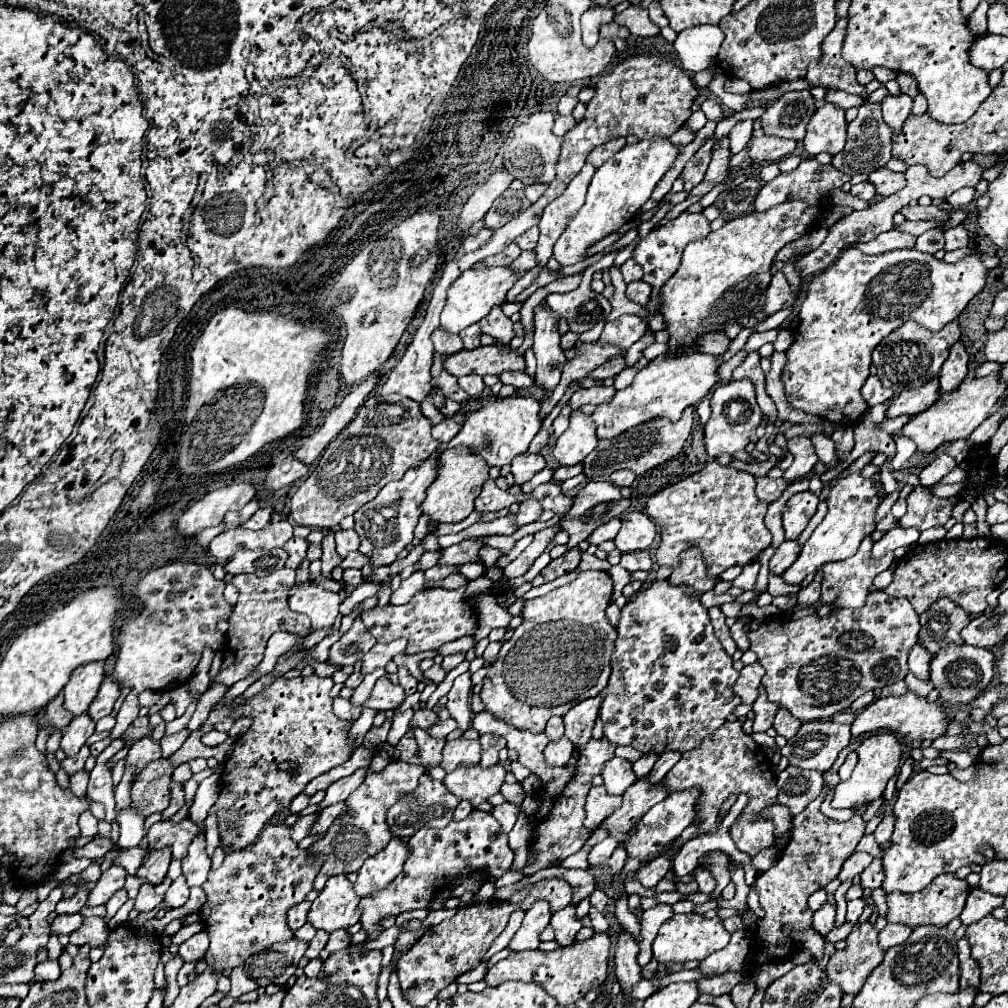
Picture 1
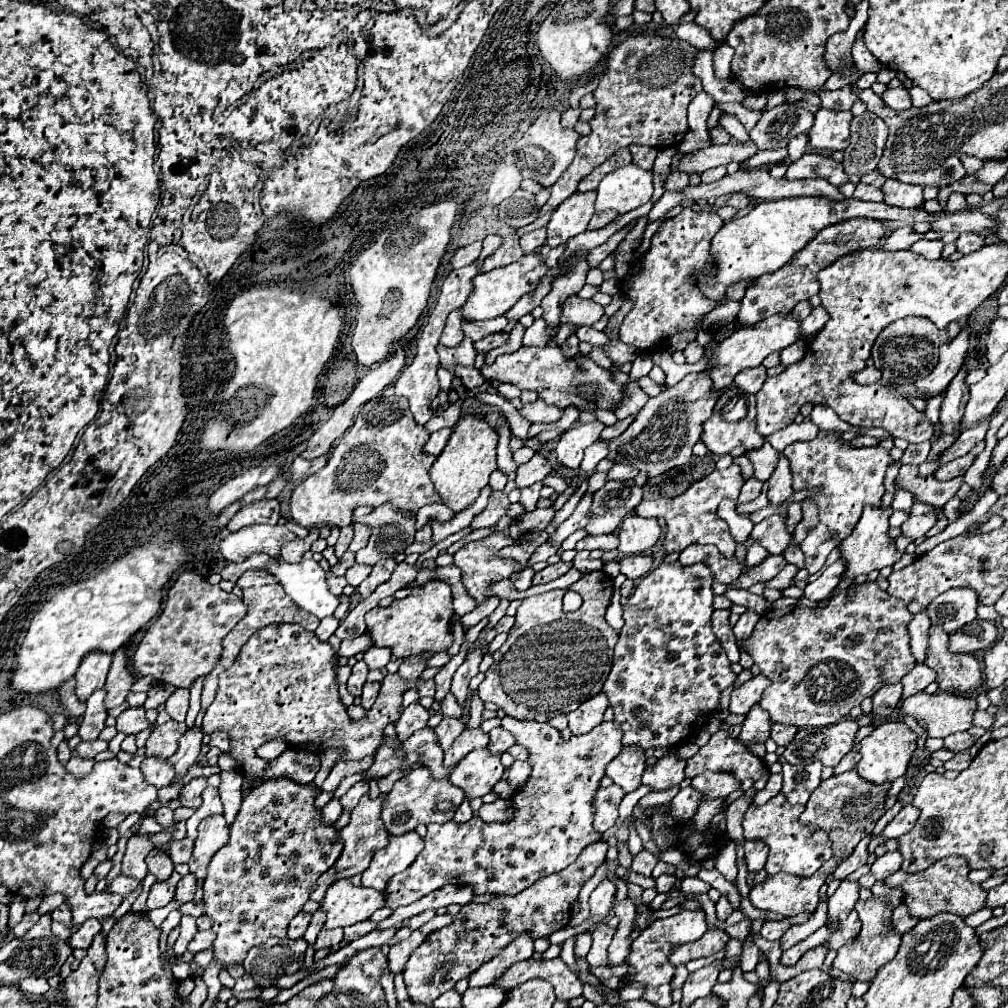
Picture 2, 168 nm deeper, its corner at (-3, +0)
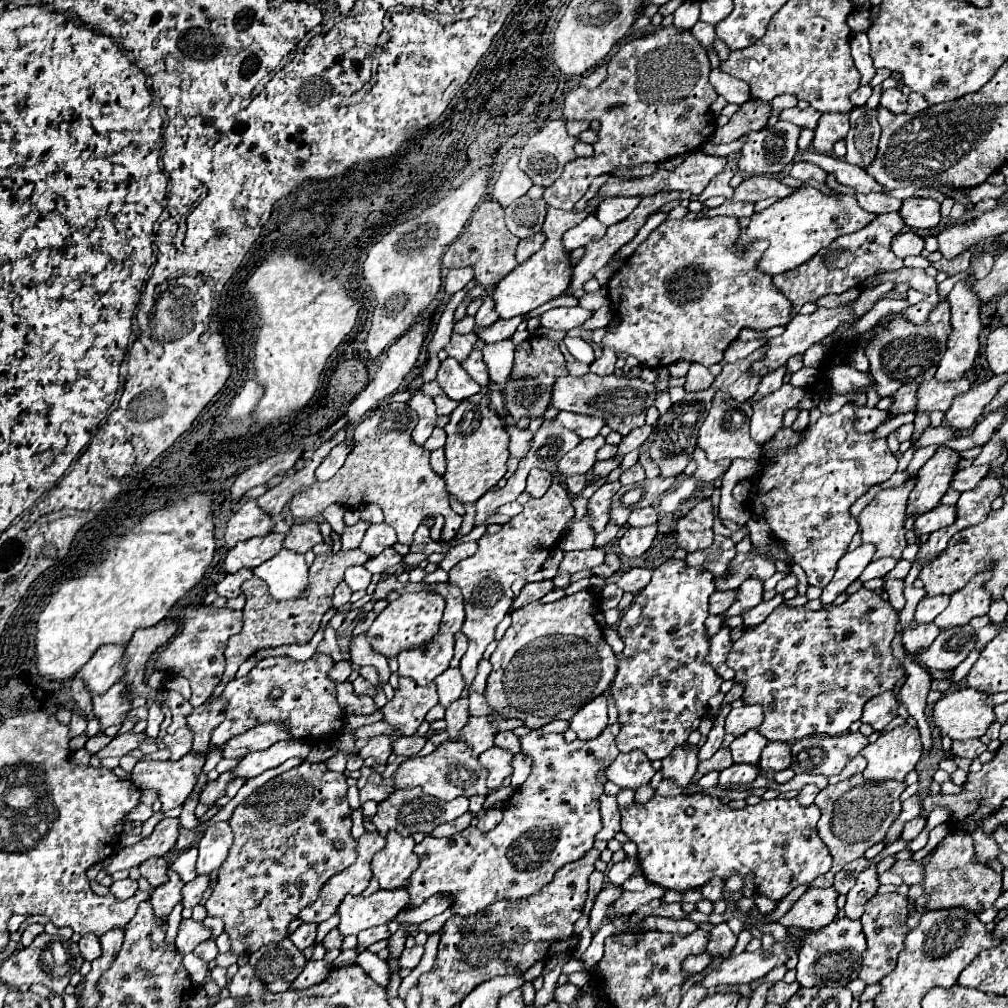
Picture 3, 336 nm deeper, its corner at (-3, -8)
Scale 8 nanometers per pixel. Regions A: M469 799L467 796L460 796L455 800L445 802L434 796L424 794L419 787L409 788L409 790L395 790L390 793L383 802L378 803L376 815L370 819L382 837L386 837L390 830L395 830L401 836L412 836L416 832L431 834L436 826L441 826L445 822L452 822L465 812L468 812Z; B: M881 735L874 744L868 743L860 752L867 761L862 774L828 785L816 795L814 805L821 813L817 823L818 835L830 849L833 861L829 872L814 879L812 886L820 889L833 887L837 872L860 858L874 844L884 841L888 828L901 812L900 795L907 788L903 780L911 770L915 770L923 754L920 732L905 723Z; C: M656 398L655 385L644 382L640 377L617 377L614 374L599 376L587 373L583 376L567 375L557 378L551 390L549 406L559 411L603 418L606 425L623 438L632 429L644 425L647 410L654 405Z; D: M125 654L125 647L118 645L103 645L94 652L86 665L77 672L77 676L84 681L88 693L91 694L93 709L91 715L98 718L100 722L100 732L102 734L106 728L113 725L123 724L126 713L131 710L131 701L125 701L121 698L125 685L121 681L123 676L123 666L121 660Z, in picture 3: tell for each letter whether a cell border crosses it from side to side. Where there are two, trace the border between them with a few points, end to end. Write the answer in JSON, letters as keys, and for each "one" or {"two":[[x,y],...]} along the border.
{"A":"one","B":{"two":[[862,774],[864,778],[871,780],[895,779],[902,781]]},"C":"one","D":{"two":[[119,680],[107,690],[94,694],[91,697]]}}

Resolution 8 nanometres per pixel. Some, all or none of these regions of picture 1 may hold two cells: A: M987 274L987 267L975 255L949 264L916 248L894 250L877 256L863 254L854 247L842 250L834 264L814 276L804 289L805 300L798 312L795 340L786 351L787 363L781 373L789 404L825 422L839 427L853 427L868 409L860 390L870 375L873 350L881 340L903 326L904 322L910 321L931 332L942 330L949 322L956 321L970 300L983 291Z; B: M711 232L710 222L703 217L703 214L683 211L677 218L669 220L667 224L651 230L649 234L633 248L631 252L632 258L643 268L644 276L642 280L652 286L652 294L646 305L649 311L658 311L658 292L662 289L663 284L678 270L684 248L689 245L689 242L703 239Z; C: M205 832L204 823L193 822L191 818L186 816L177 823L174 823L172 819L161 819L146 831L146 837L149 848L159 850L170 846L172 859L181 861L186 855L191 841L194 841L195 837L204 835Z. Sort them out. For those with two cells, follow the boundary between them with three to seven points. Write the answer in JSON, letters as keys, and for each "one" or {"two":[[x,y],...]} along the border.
{"A":"one","B":"one","C":"one"}

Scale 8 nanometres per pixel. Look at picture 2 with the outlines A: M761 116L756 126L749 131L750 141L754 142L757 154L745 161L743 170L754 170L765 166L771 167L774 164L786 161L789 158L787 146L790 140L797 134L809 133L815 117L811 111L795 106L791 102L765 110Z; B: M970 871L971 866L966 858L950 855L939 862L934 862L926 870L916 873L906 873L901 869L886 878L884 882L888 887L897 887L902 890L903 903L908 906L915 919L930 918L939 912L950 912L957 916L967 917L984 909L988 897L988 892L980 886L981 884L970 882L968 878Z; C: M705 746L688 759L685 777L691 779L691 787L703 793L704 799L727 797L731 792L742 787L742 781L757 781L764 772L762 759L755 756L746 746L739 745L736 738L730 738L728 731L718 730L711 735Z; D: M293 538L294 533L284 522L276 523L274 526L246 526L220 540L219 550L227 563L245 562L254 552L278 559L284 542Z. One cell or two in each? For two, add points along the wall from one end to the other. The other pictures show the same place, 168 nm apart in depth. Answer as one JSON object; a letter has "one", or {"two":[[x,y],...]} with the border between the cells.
{"A":{"two":[[786,148],[760,149],[757,151]]},"B":"one","C":{"two":[[692,778],[697,773],[705,770],[724,769],[731,772],[741,781]]},"D":"one"}

